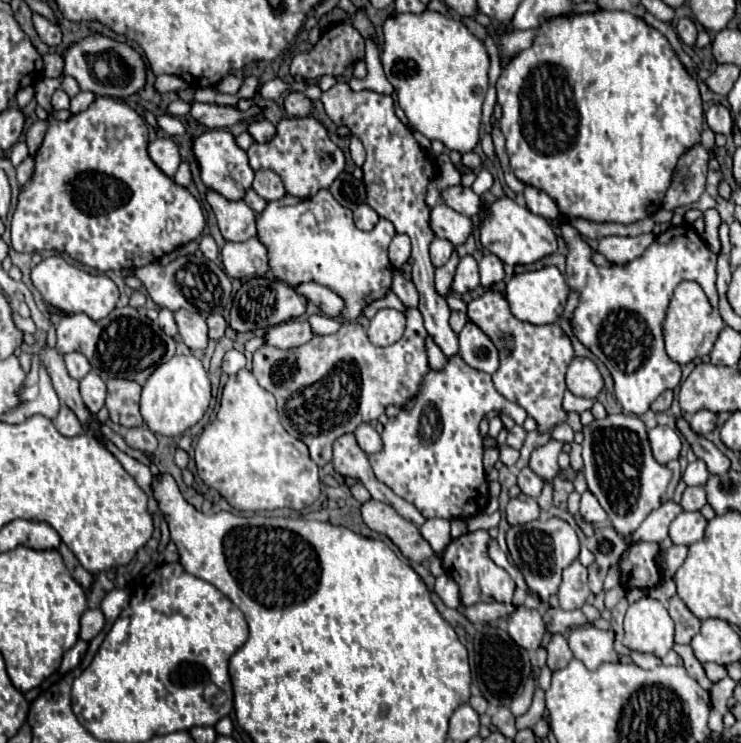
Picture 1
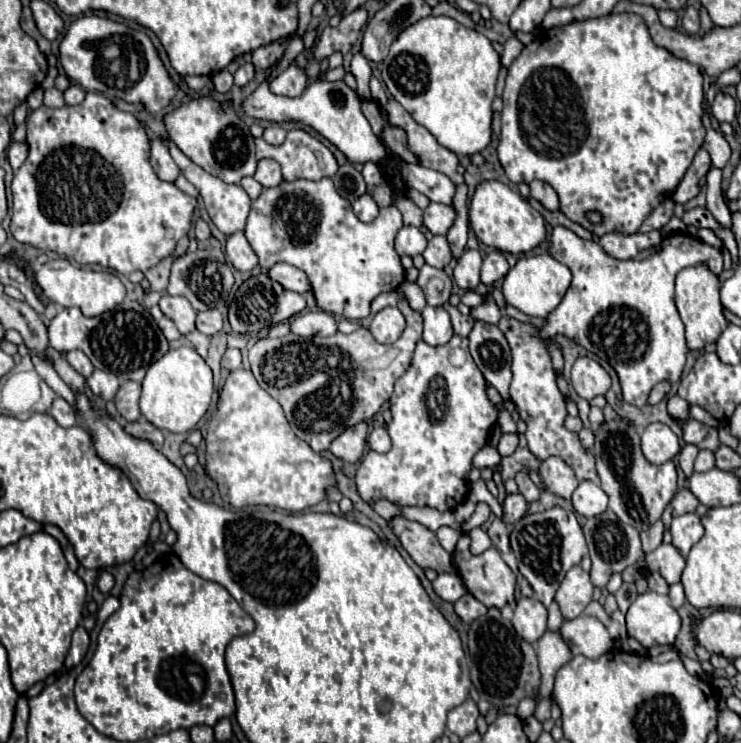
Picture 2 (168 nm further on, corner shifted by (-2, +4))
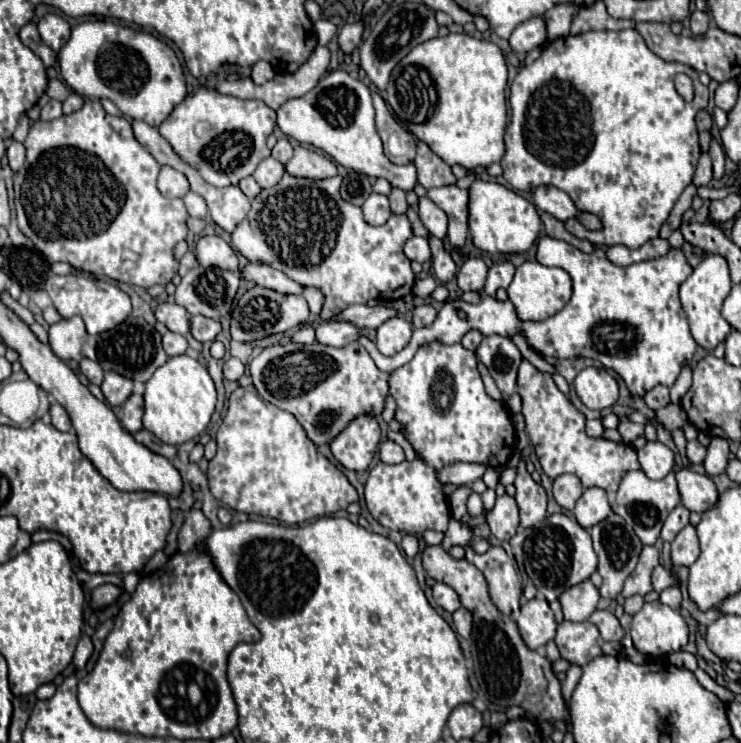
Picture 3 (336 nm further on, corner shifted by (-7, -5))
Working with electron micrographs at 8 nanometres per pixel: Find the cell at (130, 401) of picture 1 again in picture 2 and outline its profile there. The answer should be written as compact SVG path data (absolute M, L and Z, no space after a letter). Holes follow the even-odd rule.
M124 381L120 385L116 397L114 397L114 403L116 403L118 413L126 421L136 421L140 417L138 399L140 399L140 383L136 383L136 381Z

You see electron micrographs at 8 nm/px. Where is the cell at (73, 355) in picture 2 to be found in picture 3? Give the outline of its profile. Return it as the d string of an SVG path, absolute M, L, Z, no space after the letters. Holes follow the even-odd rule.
M83 358L83 360L81 360L81 372L87 376L89 382L93 382L93 384L97 384L97 386L103 382L103 370L101 370L101 366L99 366L97 362L93 362L93 360Z

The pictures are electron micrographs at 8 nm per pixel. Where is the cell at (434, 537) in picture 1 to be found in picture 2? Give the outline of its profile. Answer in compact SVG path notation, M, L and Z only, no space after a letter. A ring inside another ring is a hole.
M440 527L440 529L436 531L436 537L438 537L440 545L442 545L448 553L454 551L456 541L460 539L460 535L462 535L462 533L460 533L458 529L452 529L452 527Z

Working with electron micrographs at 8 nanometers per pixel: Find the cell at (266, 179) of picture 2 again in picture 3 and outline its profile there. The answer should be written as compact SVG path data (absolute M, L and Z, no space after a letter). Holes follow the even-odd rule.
M269 156L269 158L261 160L257 170L253 172L253 178L257 180L257 184L261 188L271 188L271 186L275 186L281 180L283 172L285 172L285 166Z

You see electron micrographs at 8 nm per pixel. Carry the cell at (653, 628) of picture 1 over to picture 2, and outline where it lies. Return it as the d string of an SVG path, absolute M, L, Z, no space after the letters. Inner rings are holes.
M648 591L644 595L638 595L636 601L630 605L626 613L626 628L630 637L638 639L644 647L656 647L656 645L668 645L674 643L678 631L680 631L680 617L676 609L668 603L668 595L660 595L654 591Z

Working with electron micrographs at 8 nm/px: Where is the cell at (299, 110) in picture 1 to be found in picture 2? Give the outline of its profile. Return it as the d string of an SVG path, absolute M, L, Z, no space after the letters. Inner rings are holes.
M290 65L284 73L280 73L272 83L270 83L270 91L276 95L290 95L290 97L298 97L304 91L304 83L306 83L306 75L302 69L298 69L296 65Z

